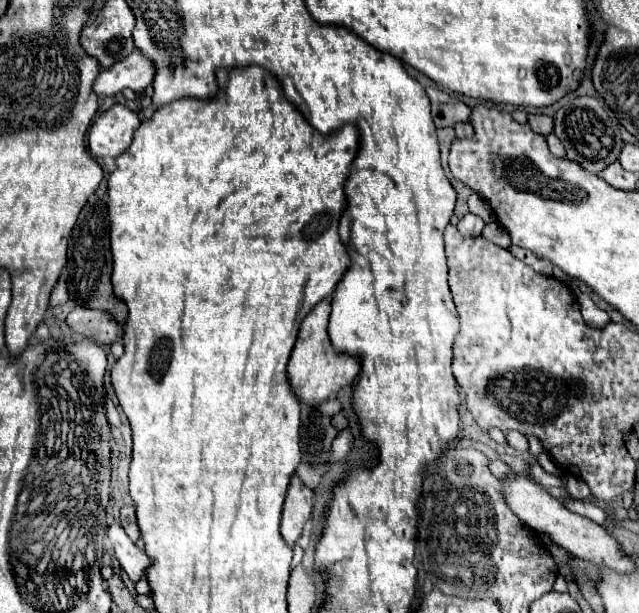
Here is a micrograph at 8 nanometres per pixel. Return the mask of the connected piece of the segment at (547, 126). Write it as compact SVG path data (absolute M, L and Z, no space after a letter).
M528 115L528 125L540 135L552 133L552 117L548 115Z

